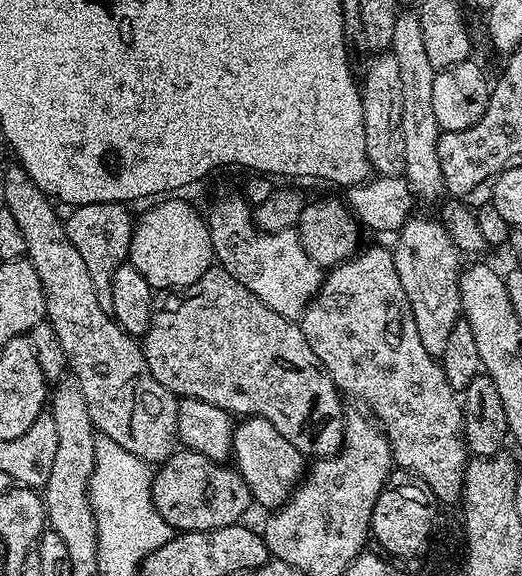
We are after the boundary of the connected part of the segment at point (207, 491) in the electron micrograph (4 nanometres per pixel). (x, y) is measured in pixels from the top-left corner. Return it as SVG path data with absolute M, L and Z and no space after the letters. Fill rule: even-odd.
M188 449L174 450L173 454L156 468L153 477L151 497L155 501L155 509L159 509L159 517L173 527L174 532L183 531L210 531L223 529L227 525L242 522L248 513L249 507L254 506L253 494L247 489L247 481L232 466L224 462L207 457L198 451Z

